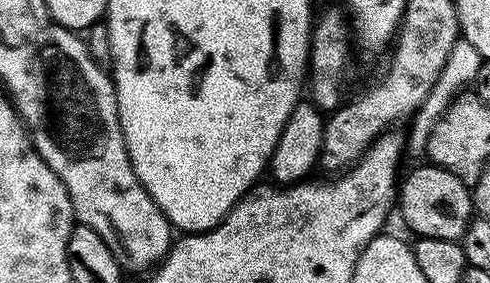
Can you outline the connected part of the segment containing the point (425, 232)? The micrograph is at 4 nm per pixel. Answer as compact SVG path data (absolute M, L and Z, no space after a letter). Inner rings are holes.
M433 164L425 165L416 167L407 178L405 175L401 179L396 194L397 213L402 213L407 228L418 238L458 242L474 214L471 187L444 168Z

